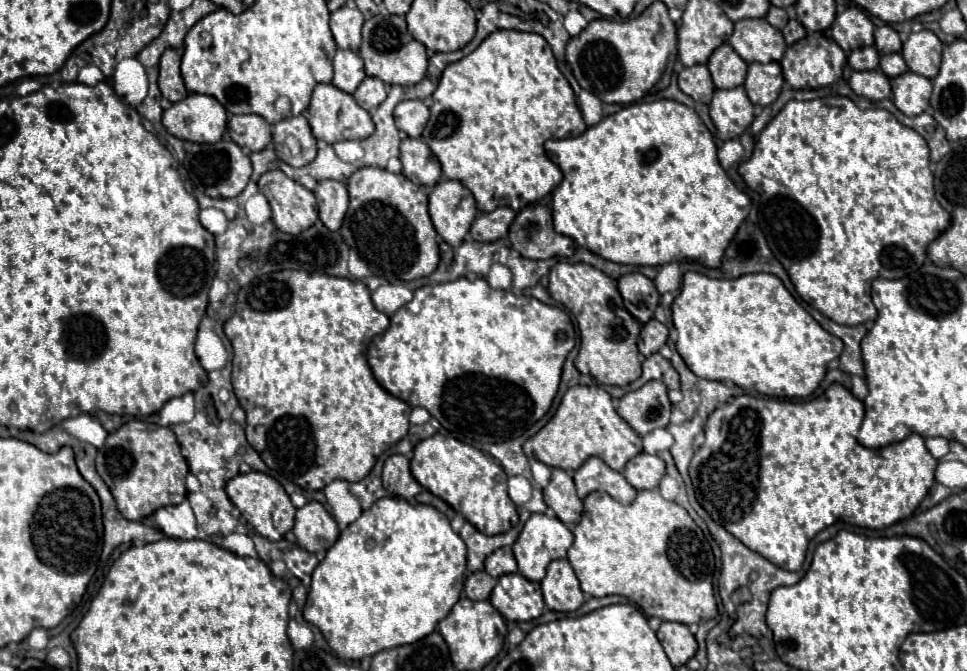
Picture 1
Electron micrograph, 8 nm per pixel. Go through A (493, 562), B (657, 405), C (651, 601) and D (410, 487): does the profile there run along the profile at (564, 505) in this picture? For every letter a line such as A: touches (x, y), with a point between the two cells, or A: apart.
A: apart
B: apart
C: touches (581, 515)
D: apart

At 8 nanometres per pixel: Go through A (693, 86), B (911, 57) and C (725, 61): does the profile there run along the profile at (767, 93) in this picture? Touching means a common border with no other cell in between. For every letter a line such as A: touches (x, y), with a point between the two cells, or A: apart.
A: apart
B: apart
C: touches (745, 75)

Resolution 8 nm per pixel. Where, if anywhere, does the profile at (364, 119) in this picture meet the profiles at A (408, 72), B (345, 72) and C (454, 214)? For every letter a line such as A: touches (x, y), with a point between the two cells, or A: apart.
A: apart
B: touches (340, 88)
C: apart

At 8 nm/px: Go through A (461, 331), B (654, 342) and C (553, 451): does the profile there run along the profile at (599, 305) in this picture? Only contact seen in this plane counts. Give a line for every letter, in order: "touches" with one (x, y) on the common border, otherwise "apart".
A: touches (572, 318)
B: touches (637, 342)
C: touches (599, 385)

